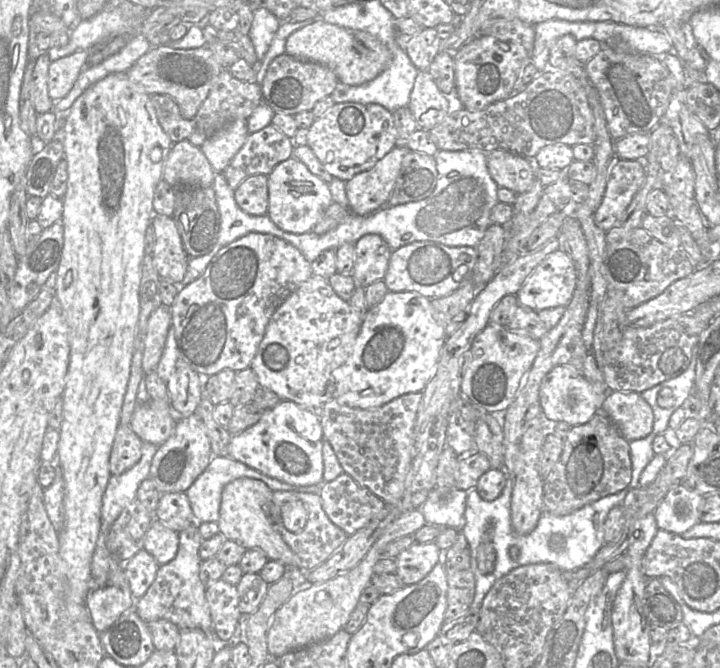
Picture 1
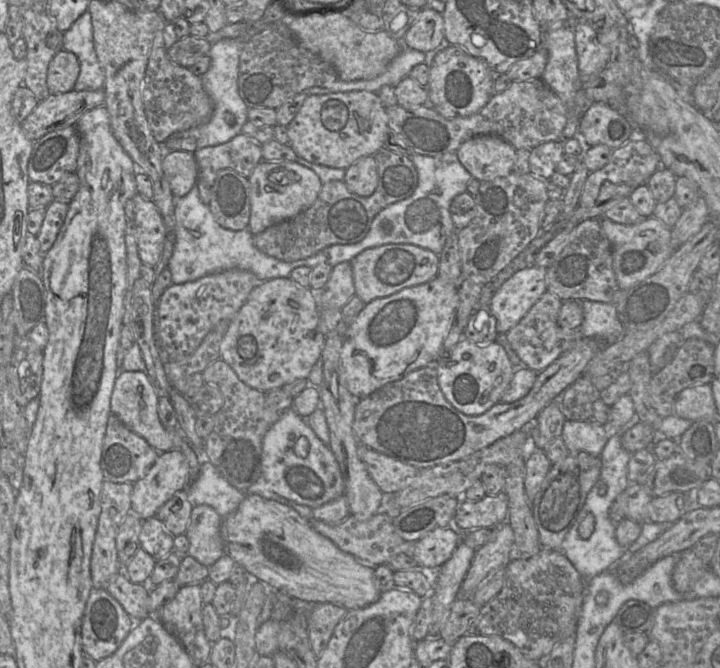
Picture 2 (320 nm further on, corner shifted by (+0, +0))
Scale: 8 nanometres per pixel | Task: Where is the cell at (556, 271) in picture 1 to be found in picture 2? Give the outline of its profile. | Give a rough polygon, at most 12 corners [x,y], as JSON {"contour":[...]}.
{"contour":[[521,269],[493,293],[498,334],[547,292],[546,269]]}

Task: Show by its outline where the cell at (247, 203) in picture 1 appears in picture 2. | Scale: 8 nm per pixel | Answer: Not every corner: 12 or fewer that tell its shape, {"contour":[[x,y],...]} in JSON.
{"contour":[[221,170],[209,209],[223,228],[248,228],[249,179]]}

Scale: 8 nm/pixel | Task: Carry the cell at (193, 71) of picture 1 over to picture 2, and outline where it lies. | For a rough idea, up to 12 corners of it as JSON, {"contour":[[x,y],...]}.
{"contour":[[104,88],[52,93],[20,124],[35,142],[104,106]]}

